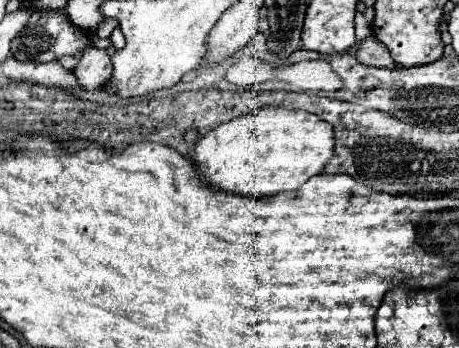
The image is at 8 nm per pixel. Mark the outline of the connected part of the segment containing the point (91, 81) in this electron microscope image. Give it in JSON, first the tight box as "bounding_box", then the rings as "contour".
{"bounding_box":[74,45,112,89],"contour":[[[92,45],[92,47],[84,49],[82,53],[84,53],[84,57],[74,67],[78,83],[84,89],[94,89],[94,87],[106,85],[112,77],[112,59],[106,53],[106,49],[98,49]]]}

